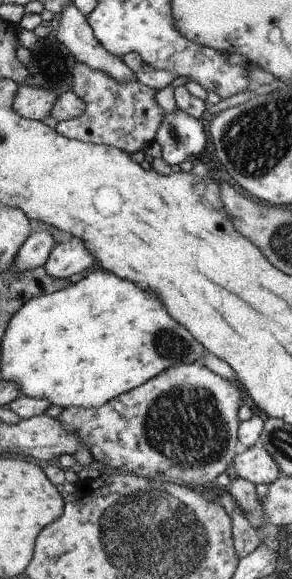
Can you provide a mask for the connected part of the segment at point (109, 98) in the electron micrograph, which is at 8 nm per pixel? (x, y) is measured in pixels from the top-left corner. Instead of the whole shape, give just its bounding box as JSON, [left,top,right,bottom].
[57,61,165,155]

